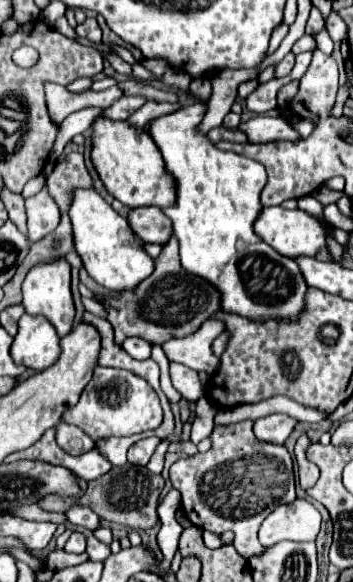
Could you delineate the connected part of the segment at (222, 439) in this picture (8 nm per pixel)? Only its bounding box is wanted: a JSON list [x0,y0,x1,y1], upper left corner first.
[171,420,295,560]

